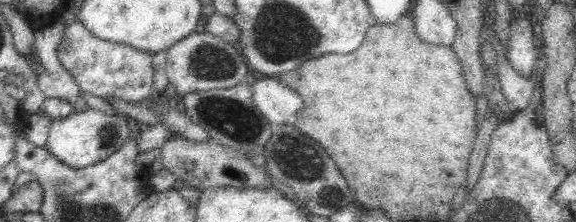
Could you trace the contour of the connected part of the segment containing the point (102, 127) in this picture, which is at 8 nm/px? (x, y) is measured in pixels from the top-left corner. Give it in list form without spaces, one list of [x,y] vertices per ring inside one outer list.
[[[86,108],[76,110],[64,119],[54,120],[45,146],[60,161],[72,168],[81,168],[102,161],[112,153],[116,153],[131,138],[134,138],[134,135],[128,123],[128,115]]]

